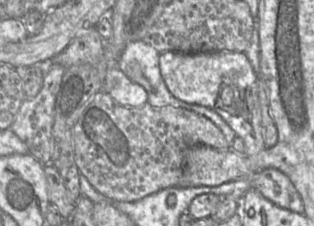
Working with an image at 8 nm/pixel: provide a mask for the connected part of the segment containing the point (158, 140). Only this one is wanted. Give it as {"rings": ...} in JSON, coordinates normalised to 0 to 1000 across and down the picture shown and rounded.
{"rings":[[[334,403],[309,407],[280,451],[236,558],[236,695],[252,765],[354,889],[424,894],[535,827],[561,827],[583,757],[589,668],[624,642],[688,664],[736,659],[704,575],[666,527],[545,465],[500,473],[465,451],[446,473],[379,465]]]}

